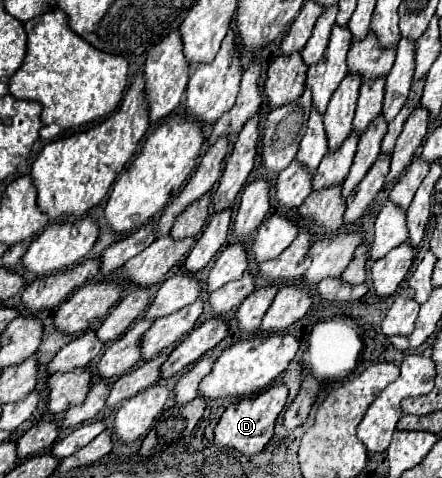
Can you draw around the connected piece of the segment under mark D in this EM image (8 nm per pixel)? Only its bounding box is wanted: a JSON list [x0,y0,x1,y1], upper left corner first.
[214,384,288,456]

